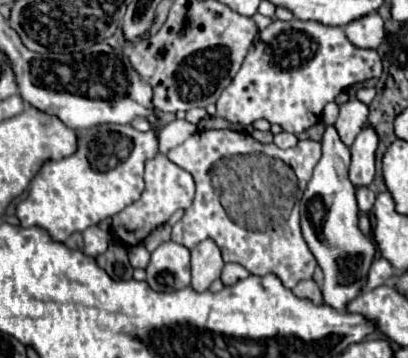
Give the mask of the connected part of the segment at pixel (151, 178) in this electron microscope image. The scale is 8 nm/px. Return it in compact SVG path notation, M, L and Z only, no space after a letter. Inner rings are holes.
M158 153L154 159L146 161L144 183L146 183L146 189L144 189L142 197L136 203L128 205L126 209L122 209L120 213L116 213L112 217L112 229L114 229L112 235L122 245L142 243L156 227L164 225L176 209L188 209L192 205L192 199L194 199L194 179L192 179L192 175L186 173L182 167L174 165L162 153Z

